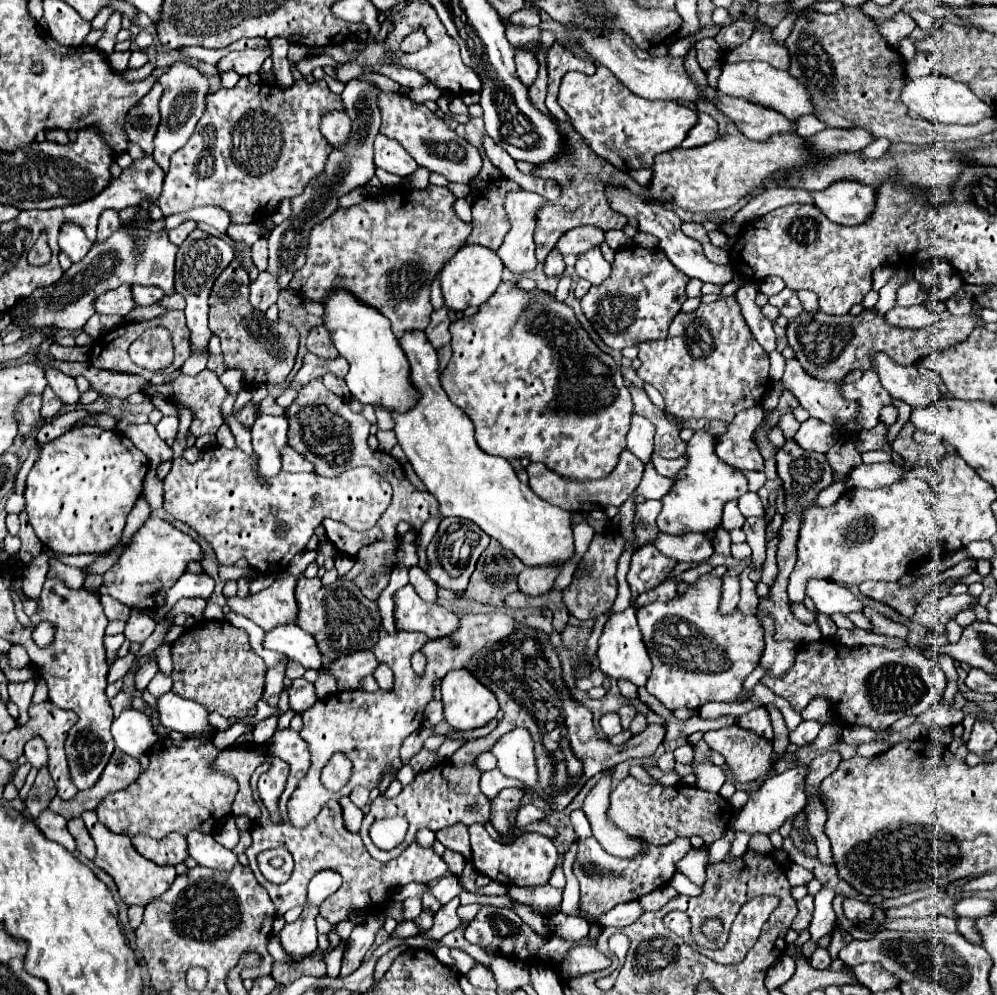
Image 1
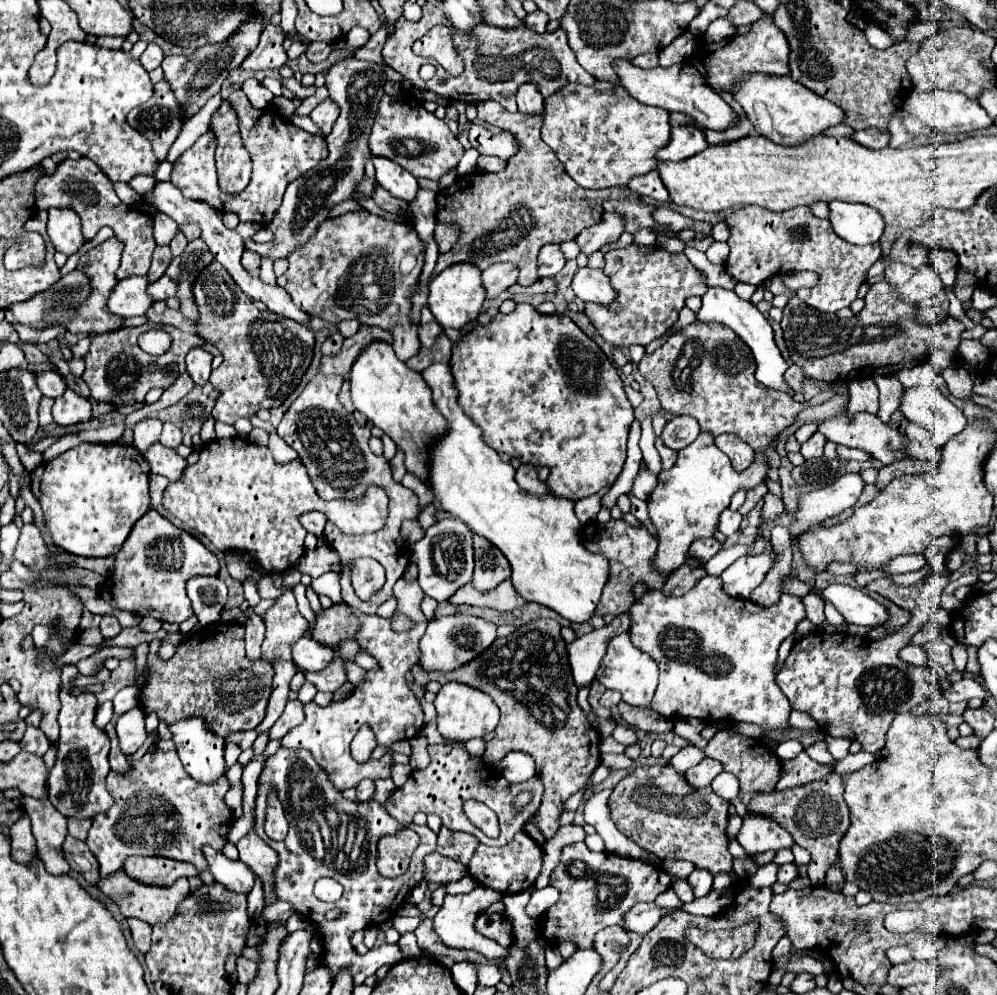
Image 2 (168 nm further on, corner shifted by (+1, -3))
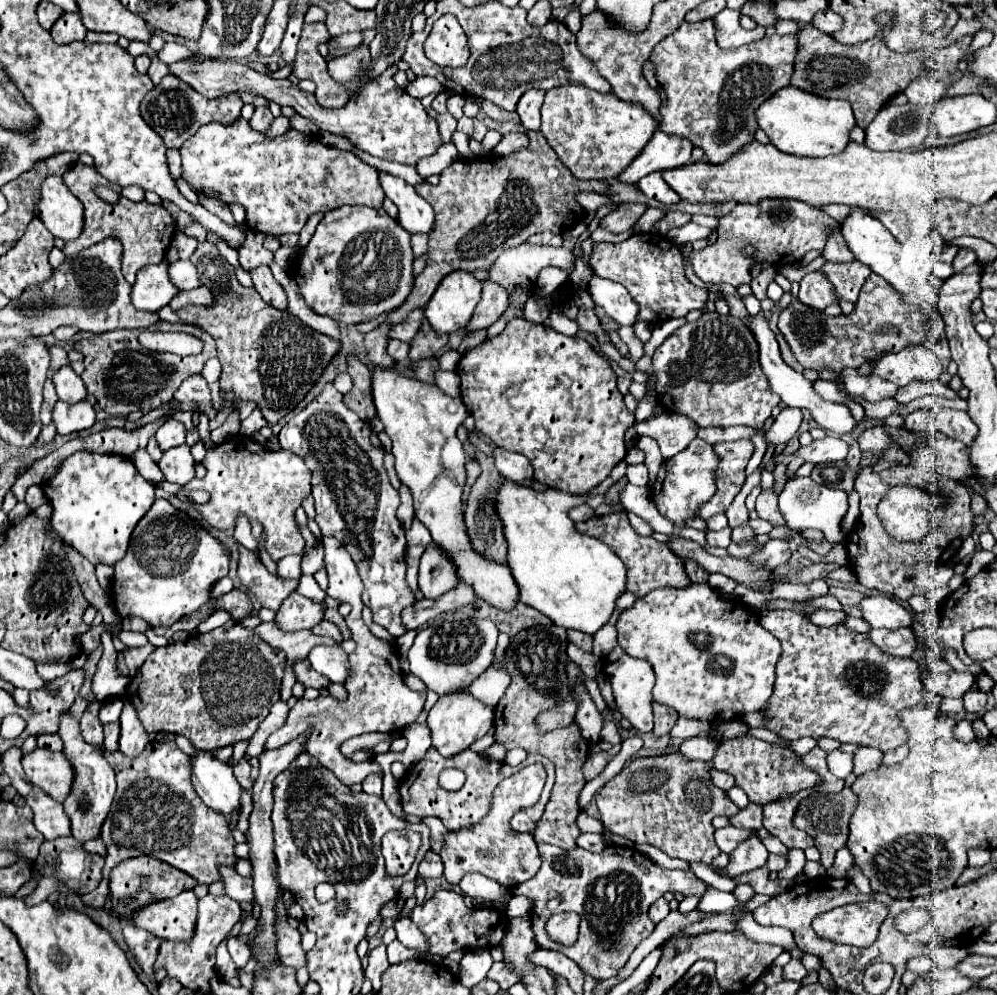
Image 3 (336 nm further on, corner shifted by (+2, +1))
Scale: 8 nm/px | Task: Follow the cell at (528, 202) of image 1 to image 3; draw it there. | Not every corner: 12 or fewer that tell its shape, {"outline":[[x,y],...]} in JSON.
{"outline":[[482,283],[466,335],[488,329],[508,309],[502,285]]}

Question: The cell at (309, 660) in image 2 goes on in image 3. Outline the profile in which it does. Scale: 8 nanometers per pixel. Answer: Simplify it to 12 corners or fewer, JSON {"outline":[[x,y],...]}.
{"outline":[[318,645],[308,661],[334,683],[350,677],[348,653],[340,645]]}

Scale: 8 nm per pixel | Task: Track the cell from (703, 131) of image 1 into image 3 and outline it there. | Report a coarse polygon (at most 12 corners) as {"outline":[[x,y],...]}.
{"outline":[[654,131],[642,153],[618,175],[636,185],[654,171],[690,161],[692,143]]}

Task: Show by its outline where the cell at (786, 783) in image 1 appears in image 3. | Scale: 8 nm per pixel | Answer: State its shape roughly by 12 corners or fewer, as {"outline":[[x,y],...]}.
{"outline":[[758,835],[730,853],[730,863],[718,873],[738,877],[762,867],[768,857]]}

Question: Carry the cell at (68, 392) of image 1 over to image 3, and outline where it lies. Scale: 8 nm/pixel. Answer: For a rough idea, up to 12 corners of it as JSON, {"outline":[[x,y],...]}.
{"outline":[[58,401],[52,421],[60,435],[90,429],[96,413],[88,401]]}

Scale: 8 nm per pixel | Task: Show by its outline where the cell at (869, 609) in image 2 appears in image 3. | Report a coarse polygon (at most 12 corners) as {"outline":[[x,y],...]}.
{"outline":[[886,595],[862,599],[870,627],[912,625],[912,613]]}

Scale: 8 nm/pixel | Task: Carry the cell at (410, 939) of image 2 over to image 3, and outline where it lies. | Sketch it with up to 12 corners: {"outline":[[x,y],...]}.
{"outline":[[400,941],[388,945],[388,963],[418,957],[414,949],[406,949]]}

